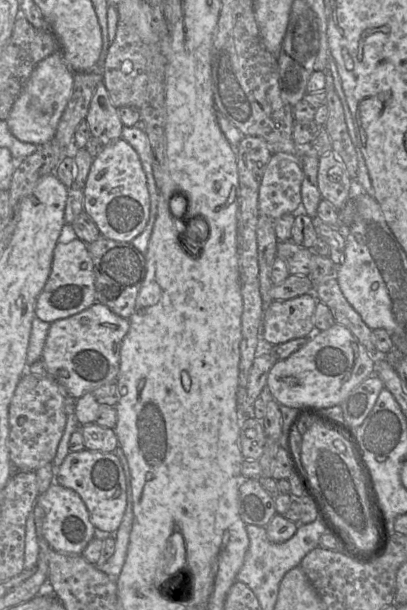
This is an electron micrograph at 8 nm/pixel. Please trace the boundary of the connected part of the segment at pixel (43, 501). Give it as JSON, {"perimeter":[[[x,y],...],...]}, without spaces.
{"perimeter":[[[55,481],[38,498],[33,514],[40,510],[42,534],[49,547],[54,551],[80,555],[89,541],[96,536],[96,529],[90,522],[88,510],[80,496],[72,489],[63,487]]]}

